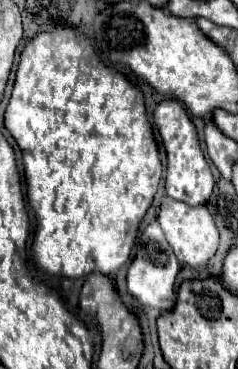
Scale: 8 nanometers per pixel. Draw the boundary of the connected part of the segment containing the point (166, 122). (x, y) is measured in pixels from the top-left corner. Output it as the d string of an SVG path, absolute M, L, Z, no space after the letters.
M168 99L162 101L154 111L154 123L160 131L160 137L164 141L166 153L168 153L168 167L166 167L166 193L182 203L188 205L202 205L208 201L214 189L214 177L212 171L204 159L204 153L200 149L198 133L194 123L190 121L186 109L180 101Z

